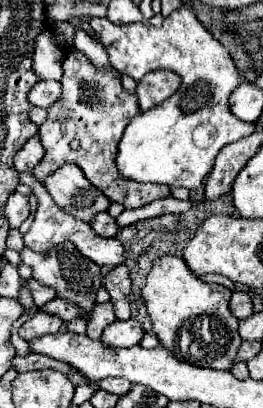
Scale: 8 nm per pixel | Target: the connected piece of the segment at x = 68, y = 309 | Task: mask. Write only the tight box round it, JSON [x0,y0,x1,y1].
[40,298,82,322]

